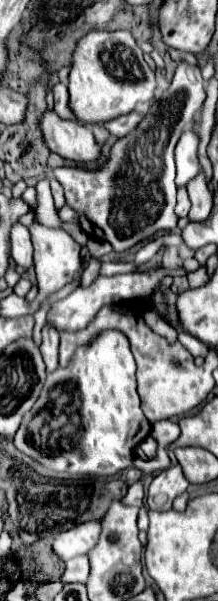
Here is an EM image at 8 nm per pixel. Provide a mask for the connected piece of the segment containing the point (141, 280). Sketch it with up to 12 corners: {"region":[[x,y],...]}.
{"region":[[161,269],[97,277],[57,301],[49,321],[83,329],[105,303],[149,297]]}

